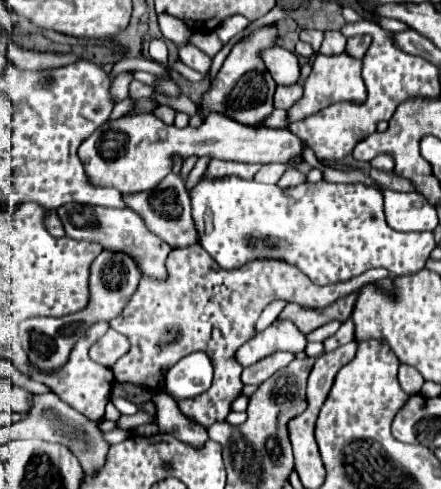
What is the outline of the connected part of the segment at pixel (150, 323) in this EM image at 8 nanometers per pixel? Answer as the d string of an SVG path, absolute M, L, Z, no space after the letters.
M198 244L172 250L166 260L166 270L166 280L142 276L132 300L120 316L110 322L114 330L130 340L130 350L114 364L112 372L120 382L142 384L152 394L158 394L164 390L166 372L174 362L182 360L186 354L204 352L214 366L212 386L194 398L178 400L180 412L204 428L226 420L232 400L240 396L242 366L236 362L234 354L244 342L256 336L254 324L272 300L282 298L308 308L324 308L338 298L356 292L364 284L388 276L386 269L374 268L354 280L318 286L302 270L284 260L252 260L242 268L224 270Z

